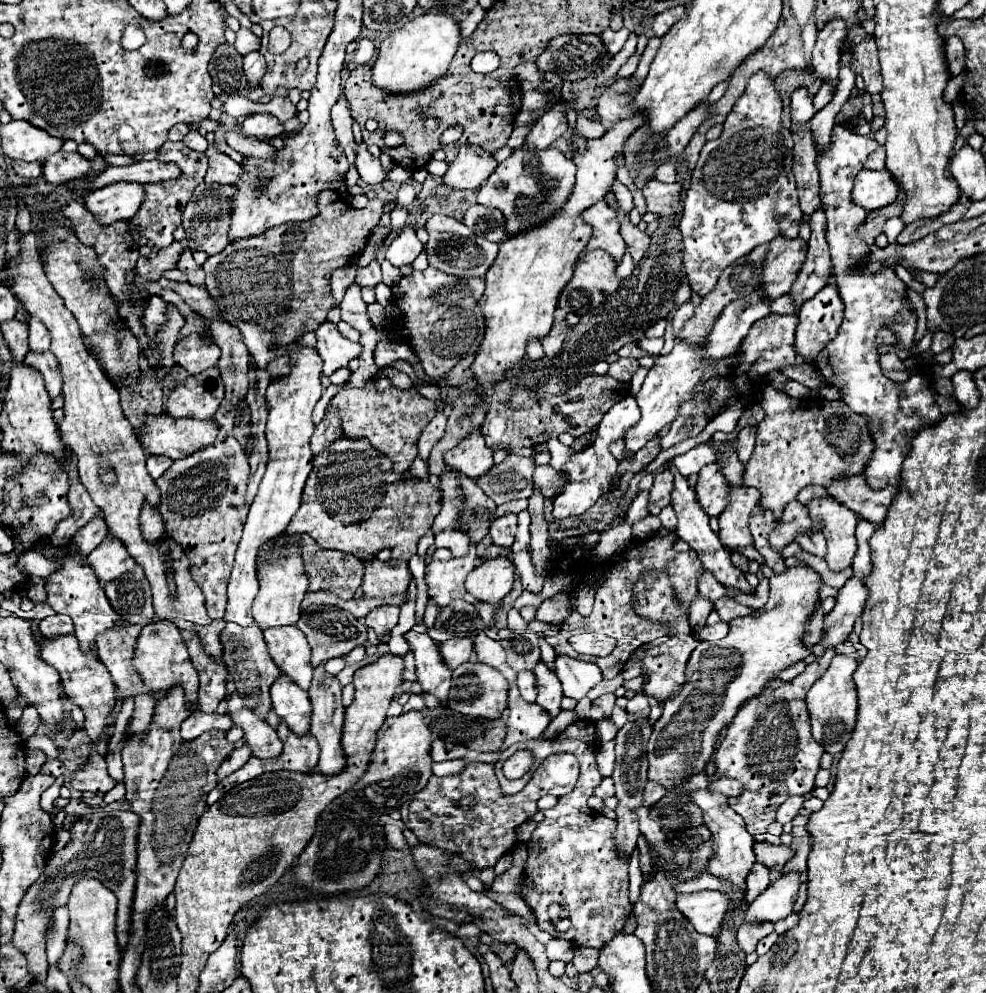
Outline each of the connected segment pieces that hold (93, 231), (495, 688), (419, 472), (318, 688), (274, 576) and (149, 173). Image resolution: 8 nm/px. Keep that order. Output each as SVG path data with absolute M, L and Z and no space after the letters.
M71 201L69 205L65 205L63 213L67 219L73 221L73 229L77 233L77 237L81 241L85 241L85 245L93 245L97 249L97 255L101 257L101 265L105 265L105 269L107 269L105 277L109 281L109 289L113 289L113 295L119 301L125 301L127 297L131 297L131 285L123 279L123 253L137 253L137 243L129 237L127 223L115 221L113 225L101 225L97 221L97 217L79 201Z
M467 661L453 671L453 687L447 701L447 707L451 707L453 711L459 711L471 717L497 719L501 717L505 705L507 705L507 681L505 677L501 677L501 673L497 673L497 669L485 663Z
M415 459L413 461L413 465L411 465L411 469L407 471L413 479L419 479L419 481L425 481L425 479L429 479L429 473L427 473L427 463L423 461L423 459Z
M317 667L315 673L313 673L313 683L311 683L311 689L309 689L309 697L311 697L311 705L313 705L311 735L317 739L319 749L321 749L317 769L319 769L321 775L343 773L345 767L347 767L347 755L343 753L343 747L341 747L343 717L345 717L345 707L341 703L341 685L333 675L329 675L325 669Z
M281 537L281 541L277 541L275 547L263 553L259 561L259 583L261 587L253 601L253 619L259 625L259 629L267 631L273 627L297 625L299 615L301 615L301 601L309 585L303 571L301 549L295 543L287 543L287 539Z
M139 161L133 163L129 167L115 167L109 165L101 175L95 177L93 181L93 189L97 187L105 187L117 181L135 181L135 183L161 183L161 181L169 181L169 179L179 179L181 177L181 169L177 169L175 163L171 161Z

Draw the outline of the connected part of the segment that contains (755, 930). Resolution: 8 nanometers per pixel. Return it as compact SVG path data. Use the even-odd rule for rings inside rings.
M743 923L737 931L737 943L745 953L755 951L761 937L773 931L773 923Z

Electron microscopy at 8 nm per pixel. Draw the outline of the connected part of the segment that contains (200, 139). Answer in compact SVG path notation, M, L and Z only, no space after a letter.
M189 131L185 137L183 137L183 143L187 145L187 147L191 147L191 149L195 149L195 151L205 151L207 149L207 139L203 137L203 135L199 135L197 131Z

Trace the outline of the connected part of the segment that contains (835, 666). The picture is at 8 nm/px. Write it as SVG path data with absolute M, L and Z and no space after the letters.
M835 655L829 669L811 685L809 693L807 693L807 709L809 709L809 717L811 717L811 733L815 737L817 743L823 745L823 749L831 755L839 755L853 729L855 729L855 721L857 721L857 689L853 683L853 671L857 669L857 661L851 657L843 657L843 655Z

